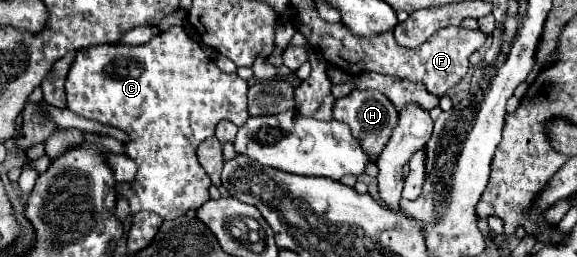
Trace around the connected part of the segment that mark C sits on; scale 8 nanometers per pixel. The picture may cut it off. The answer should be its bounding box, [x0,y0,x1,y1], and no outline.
[65,25,249,221]

